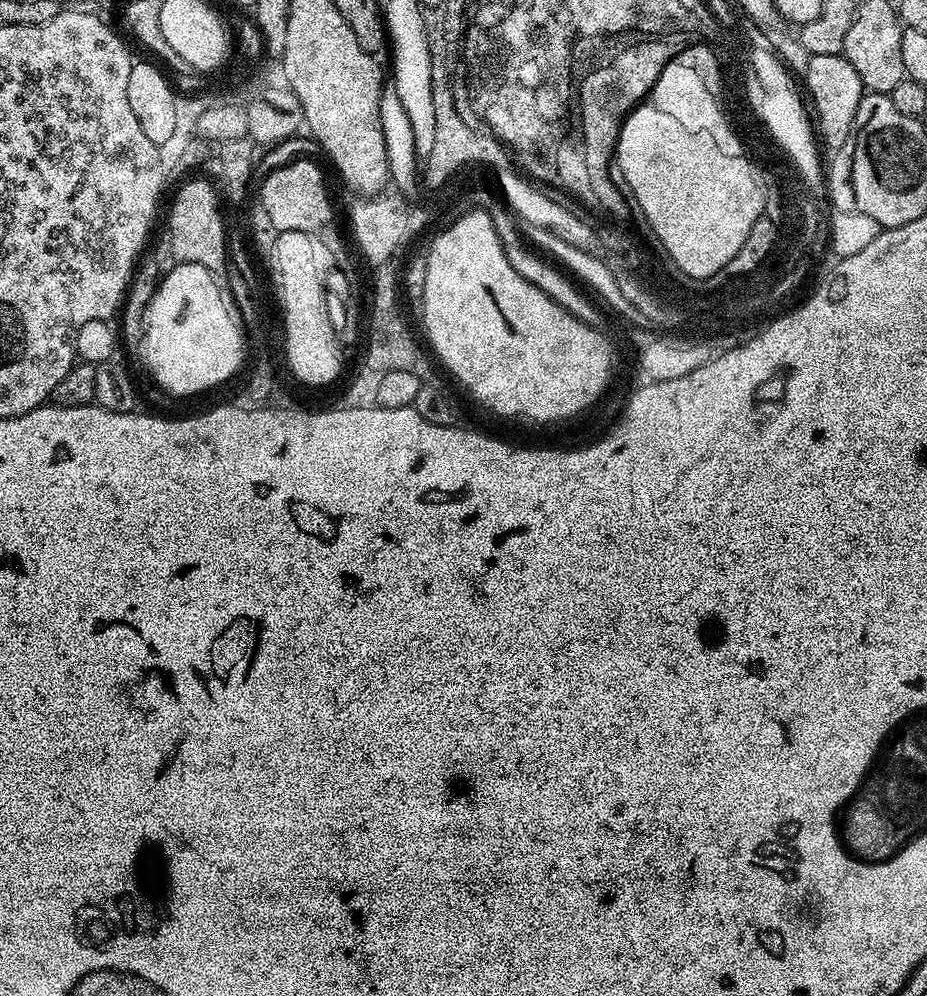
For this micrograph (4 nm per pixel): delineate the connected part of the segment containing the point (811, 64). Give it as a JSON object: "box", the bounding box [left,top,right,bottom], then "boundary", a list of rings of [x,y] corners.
{"box":[804,54,866,148],"boundary":[[[843,54],[808,56],[806,62],[808,65],[804,68],[804,84],[808,87],[807,95],[814,102],[814,106],[818,106],[819,139],[824,139],[828,148],[840,148],[844,143],[847,145],[853,139],[858,106],[866,94],[862,78]]]}

